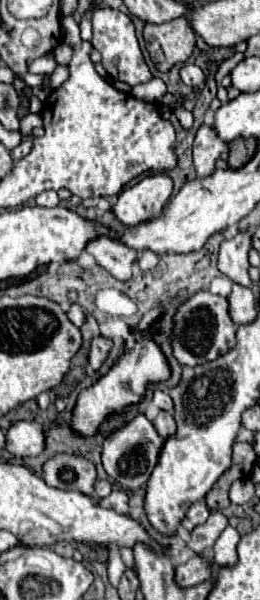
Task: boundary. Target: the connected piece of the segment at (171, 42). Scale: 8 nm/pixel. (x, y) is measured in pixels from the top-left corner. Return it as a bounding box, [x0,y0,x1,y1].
[143,17,195,71]

